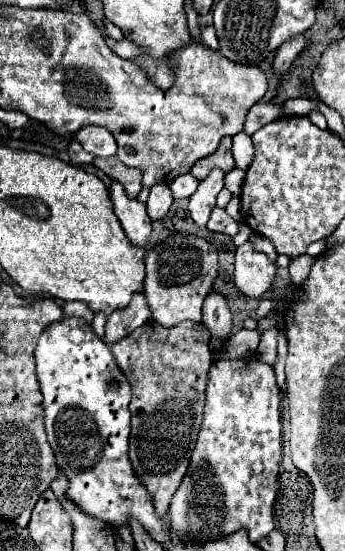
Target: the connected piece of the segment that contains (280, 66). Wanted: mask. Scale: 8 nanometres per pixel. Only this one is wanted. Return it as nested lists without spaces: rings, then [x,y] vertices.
[[[293,37],[289,43],[283,43],[279,49],[277,49],[277,55],[275,55],[275,63],[273,63],[273,71],[275,75],[283,75],[285,71],[289,71],[293,59],[297,57],[297,53],[303,49],[305,41],[303,37]]]

